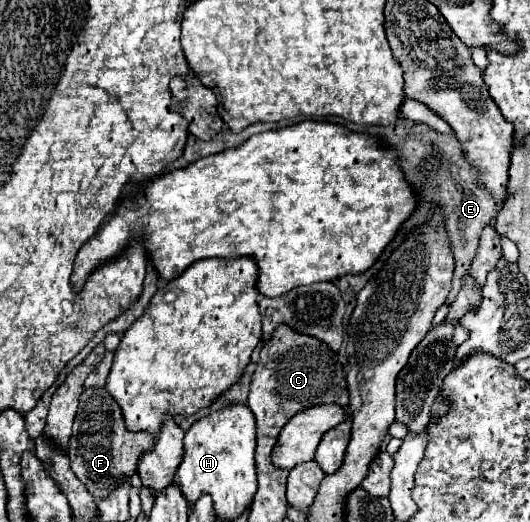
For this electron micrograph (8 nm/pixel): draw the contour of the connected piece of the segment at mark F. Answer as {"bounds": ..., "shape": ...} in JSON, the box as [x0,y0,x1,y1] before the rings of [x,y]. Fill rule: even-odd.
{"bounds":[67,388,153,502],"shape":[[[107,388],[83,390],[67,454],[75,476],[89,488],[97,502],[121,482],[121,476],[131,476],[137,470],[137,456],[141,456],[149,444],[153,444],[153,434],[145,430],[131,432],[125,428],[123,412]]]}

